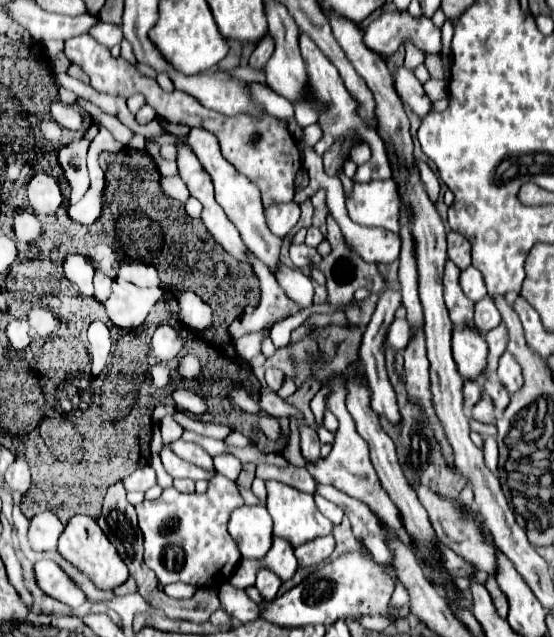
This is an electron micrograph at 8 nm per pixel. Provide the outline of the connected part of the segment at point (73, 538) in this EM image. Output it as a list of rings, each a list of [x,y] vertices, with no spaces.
[[[73,516],[69,520],[69,524],[65,526],[65,530],[59,538],[59,552],[63,554],[63,558],[73,562],[81,572],[85,572],[95,582],[97,588],[113,590],[113,588],[121,586],[129,576],[127,566],[119,558],[115,546],[109,542],[109,538],[103,534],[99,524],[91,516]]]

